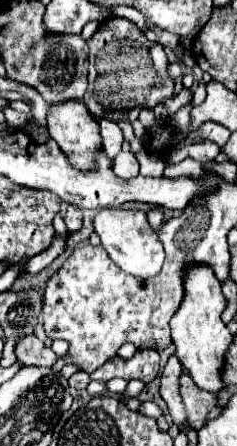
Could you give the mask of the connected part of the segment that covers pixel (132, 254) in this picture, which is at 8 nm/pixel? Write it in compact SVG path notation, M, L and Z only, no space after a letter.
M101 209L95 219L95 233L101 237L101 245L109 253L115 265L119 265L125 273L141 277L141 279L151 279L153 275L161 273L165 251L163 243L159 241L157 231L151 229L147 221L147 211L141 209Z

